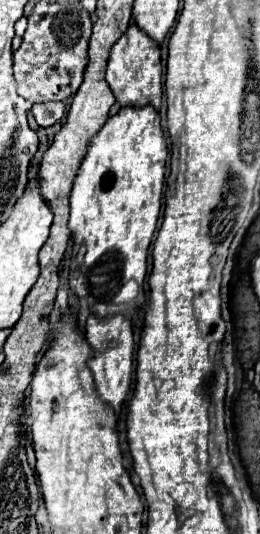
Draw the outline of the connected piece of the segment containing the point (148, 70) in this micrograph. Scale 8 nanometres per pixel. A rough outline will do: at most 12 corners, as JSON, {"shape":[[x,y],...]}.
{"shape":[[134,24],[106,82],[120,108],[160,110],[160,46]]}

